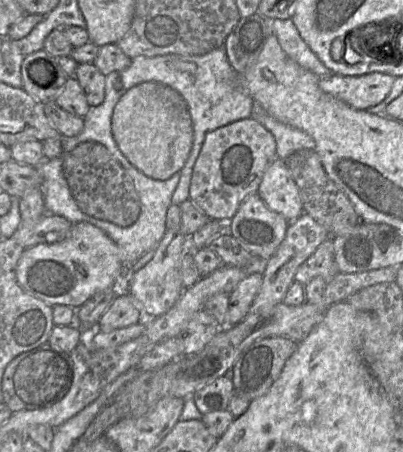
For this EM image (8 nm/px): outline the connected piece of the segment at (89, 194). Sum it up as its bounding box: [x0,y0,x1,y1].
[62,142,140,227]

